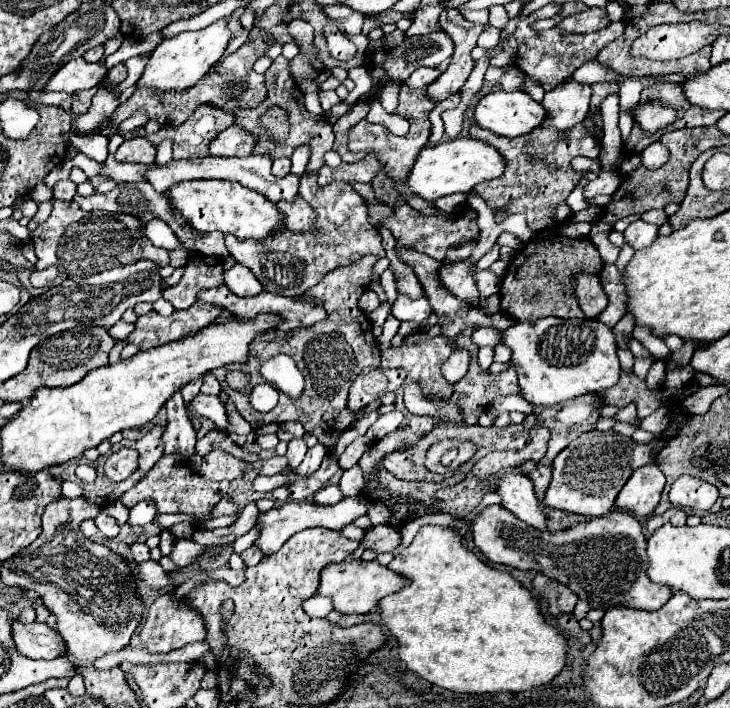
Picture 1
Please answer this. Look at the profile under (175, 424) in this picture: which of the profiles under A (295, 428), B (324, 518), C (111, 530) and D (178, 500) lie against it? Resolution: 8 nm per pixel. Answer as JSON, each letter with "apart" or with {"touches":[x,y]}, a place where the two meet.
{"A":"apart","B":"apart","C":"apart","D":{"touches":[174,459]}}

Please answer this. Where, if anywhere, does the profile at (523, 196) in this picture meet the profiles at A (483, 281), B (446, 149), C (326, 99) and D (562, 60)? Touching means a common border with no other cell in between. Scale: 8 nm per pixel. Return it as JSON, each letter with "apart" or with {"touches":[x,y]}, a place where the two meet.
{"A":"apart","B":{"touches":[497,152]},"C":"apart","D":"apart"}

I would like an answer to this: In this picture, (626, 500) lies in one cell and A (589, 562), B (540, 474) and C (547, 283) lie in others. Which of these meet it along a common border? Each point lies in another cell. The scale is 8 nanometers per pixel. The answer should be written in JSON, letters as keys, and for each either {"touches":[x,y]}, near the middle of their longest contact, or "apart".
{"A":{"touches":[627,511]},"B":"apart","C":"apart"}

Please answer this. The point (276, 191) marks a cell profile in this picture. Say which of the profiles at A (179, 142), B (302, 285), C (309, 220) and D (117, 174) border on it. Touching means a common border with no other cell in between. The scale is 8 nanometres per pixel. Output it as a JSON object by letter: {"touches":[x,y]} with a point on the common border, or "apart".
{"A":{"touches":[190,158]},"B":{"touches":[299,185]},"C":{"touches":[288,202]},"D":{"touches":[145,173]}}

